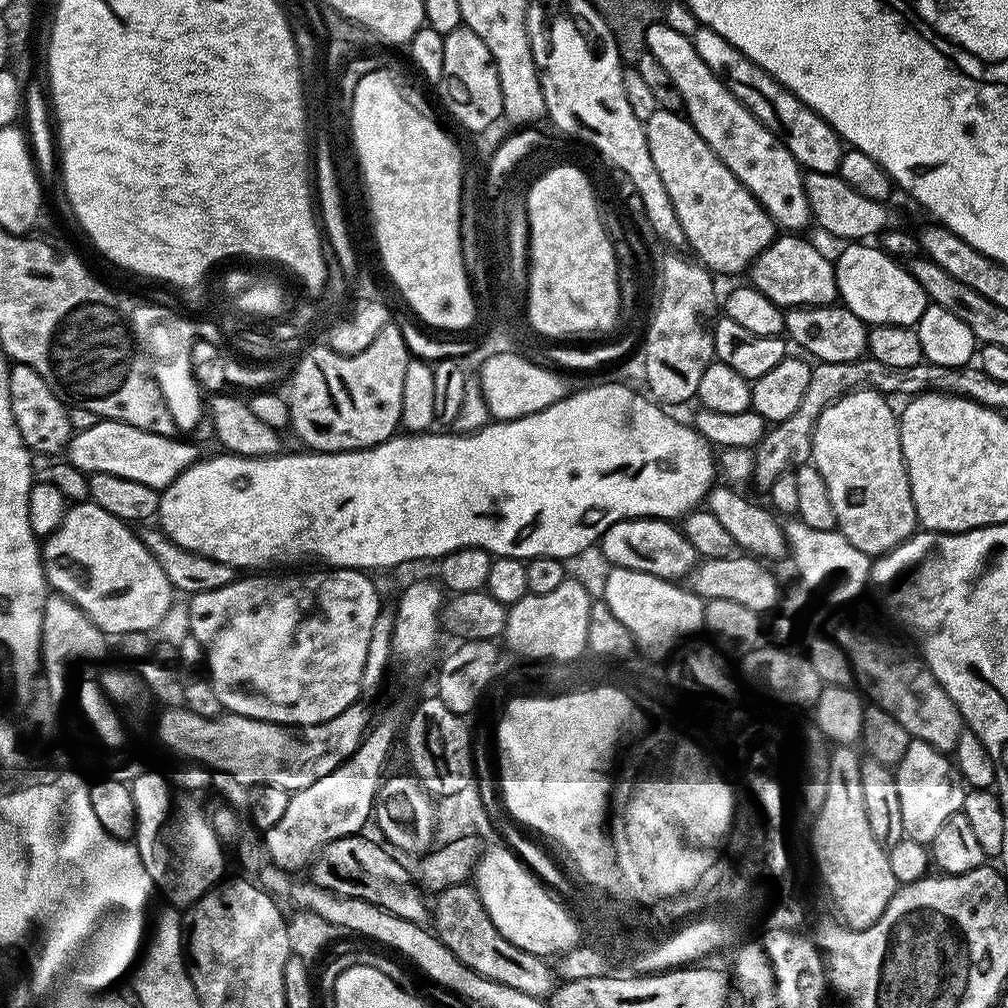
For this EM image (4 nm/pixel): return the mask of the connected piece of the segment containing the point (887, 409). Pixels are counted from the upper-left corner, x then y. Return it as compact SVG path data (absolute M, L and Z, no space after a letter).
M858 388L855 392L845 392L838 397L830 406L822 410L818 422L812 431L812 459L810 463L816 467L818 474L822 474L822 482L826 482L826 491L830 494L830 506L834 506L834 518L836 519L836 528L857 548L862 550L862 554L871 556L885 556L890 550L894 550L902 542L906 542L918 528L914 502L910 494L910 482L908 481L908 471L904 465L904 455L902 454L902 442L900 441L900 422L897 413L892 413L892 408L888 405L889 397L882 392L876 392L873 388Z

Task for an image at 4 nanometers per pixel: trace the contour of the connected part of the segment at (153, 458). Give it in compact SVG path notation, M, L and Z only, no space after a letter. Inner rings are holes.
M100 418L94 426L90 426L90 430L82 430L73 435L68 441L66 457L83 474L118 474L118 478L134 478L134 482L163 490L171 486L189 466L201 459L202 452L184 440L187 439L177 438L175 435L150 434L126 422Z

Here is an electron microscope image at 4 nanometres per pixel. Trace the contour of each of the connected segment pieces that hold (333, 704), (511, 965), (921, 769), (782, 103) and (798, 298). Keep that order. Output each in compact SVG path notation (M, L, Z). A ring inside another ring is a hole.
M320 571L324 572L308 572L305 576L248 574L245 580L237 578L230 586L222 586L222 590L206 590L206 594L187 601L190 634L202 642L207 671L212 671L213 678L221 684L235 715L305 728L338 718L342 710L361 699L370 636L382 609L380 596L367 571Z
M471 883L450 886L446 890L439 892L435 900L434 924L436 922L436 925L434 925L434 931L440 937L442 943L450 946L450 950L454 950L454 954L463 964L470 966L479 976L485 976L487 980L502 982L502 986L522 990L522 994L530 994L541 998L551 996L554 987L554 981L552 981L552 976L554 980L553 965L545 957L530 954L526 950L514 946L514 942L502 938L498 926L494 926L494 922L490 920L490 914L486 910L486 906L482 904L482 898L476 893L476 889Z
M913 739L900 763L895 765L898 782L898 798L902 805L904 835L925 846L942 830L942 822L964 806L966 785L959 768L945 753L927 744L925 740Z
M697 27L692 33L692 45L694 50L714 70L714 74L723 80L725 86L732 91L734 98L762 122L774 135L781 140L794 154L794 158L799 162L801 169L809 172L821 172L822 174L836 174L840 170L840 159L844 157L846 151L839 134L823 120L820 115L810 106L806 106L793 94L789 88L779 84L758 62L754 62L742 50L738 50L718 30Z
M800 234L777 235L772 244L766 246L766 250L762 250L762 254L758 254L758 258L753 262L750 269L751 287L756 288L762 294L766 294L766 298L770 298L770 302L779 304L785 310L802 308L807 305L835 305L838 300L838 293L833 261L827 260L810 241L803 240L802 237L803 235Z

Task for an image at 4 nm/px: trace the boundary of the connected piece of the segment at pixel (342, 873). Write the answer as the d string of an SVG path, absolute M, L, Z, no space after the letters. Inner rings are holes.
M357 834L333 840L325 848L324 856L319 857L311 869L313 883L340 896L362 898L363 901L372 902L379 908L406 918L407 921L427 925L432 916L430 904L429 901L427 904L425 891L413 873L411 876L385 845L382 847L366 837Z

